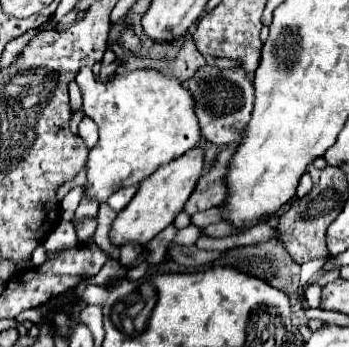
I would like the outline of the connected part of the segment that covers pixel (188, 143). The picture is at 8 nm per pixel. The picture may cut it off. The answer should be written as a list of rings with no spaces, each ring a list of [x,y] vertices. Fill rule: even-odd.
[[[82,68],[76,78],[82,100],[84,100],[84,114],[92,118],[100,128],[100,140],[90,150],[88,156],[88,184],[84,186],[84,194],[96,198],[98,202],[108,200],[108,196],[126,186],[142,184],[150,174],[156,172],[158,166],[182,156],[190,148],[194,148],[202,140],[200,122],[196,116],[196,100],[192,92],[176,78],[160,70],[152,68],[138,68],[132,72],[116,74],[108,82],[98,82],[92,76],[90,68]]]

